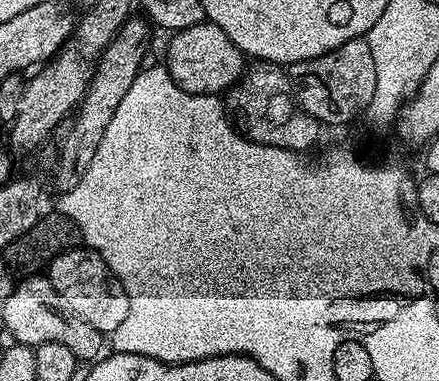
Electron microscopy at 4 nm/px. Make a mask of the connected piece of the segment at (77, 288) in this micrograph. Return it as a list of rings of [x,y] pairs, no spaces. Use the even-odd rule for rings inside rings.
[[[78,248],[64,250],[55,260],[51,260],[47,267],[47,277],[50,284],[59,292],[59,296],[69,305],[72,314],[79,317],[91,328],[99,328],[99,332],[111,336],[123,320],[127,320],[129,301],[127,292],[120,282],[109,272],[109,265],[101,259],[96,250]]]

